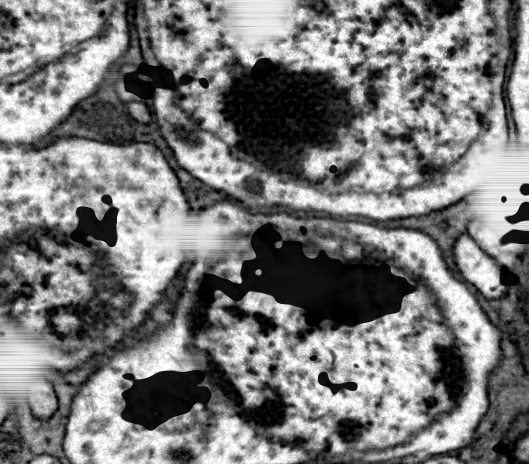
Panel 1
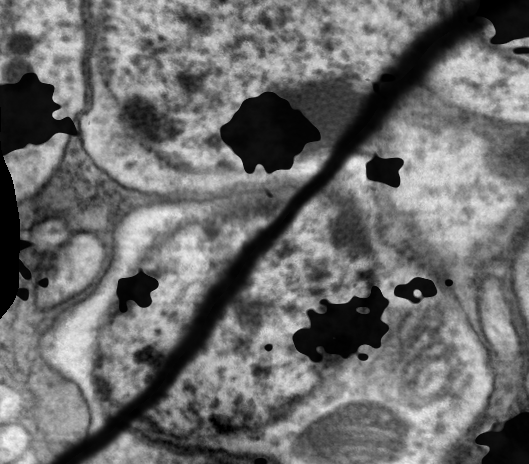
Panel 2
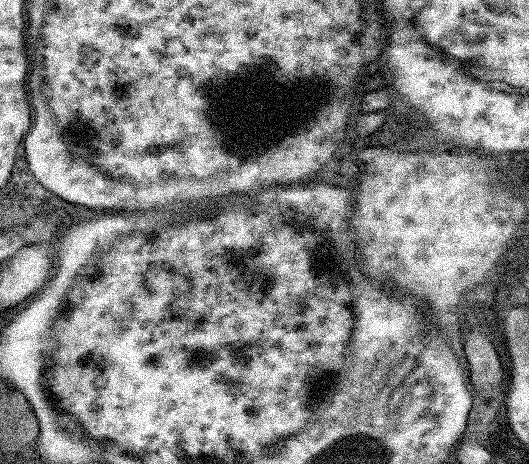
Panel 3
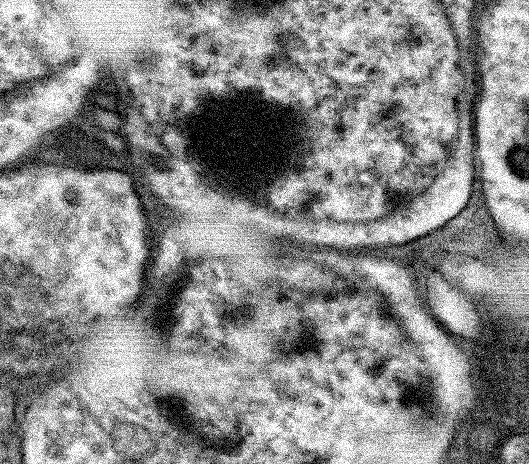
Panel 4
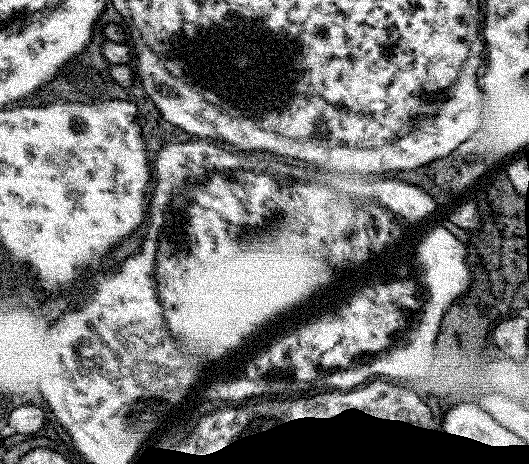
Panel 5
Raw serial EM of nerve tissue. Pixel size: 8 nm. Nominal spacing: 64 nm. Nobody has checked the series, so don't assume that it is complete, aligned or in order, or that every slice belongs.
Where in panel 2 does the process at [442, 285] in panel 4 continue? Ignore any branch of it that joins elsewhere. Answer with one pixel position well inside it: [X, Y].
[78, 262]

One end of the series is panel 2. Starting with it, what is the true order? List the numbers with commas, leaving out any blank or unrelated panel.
2, 3, 5, 4, 1

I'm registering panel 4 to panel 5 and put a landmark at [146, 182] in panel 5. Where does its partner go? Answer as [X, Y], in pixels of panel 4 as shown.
[141, 256]

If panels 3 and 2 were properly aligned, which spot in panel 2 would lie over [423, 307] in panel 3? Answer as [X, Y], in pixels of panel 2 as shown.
[439, 279]

